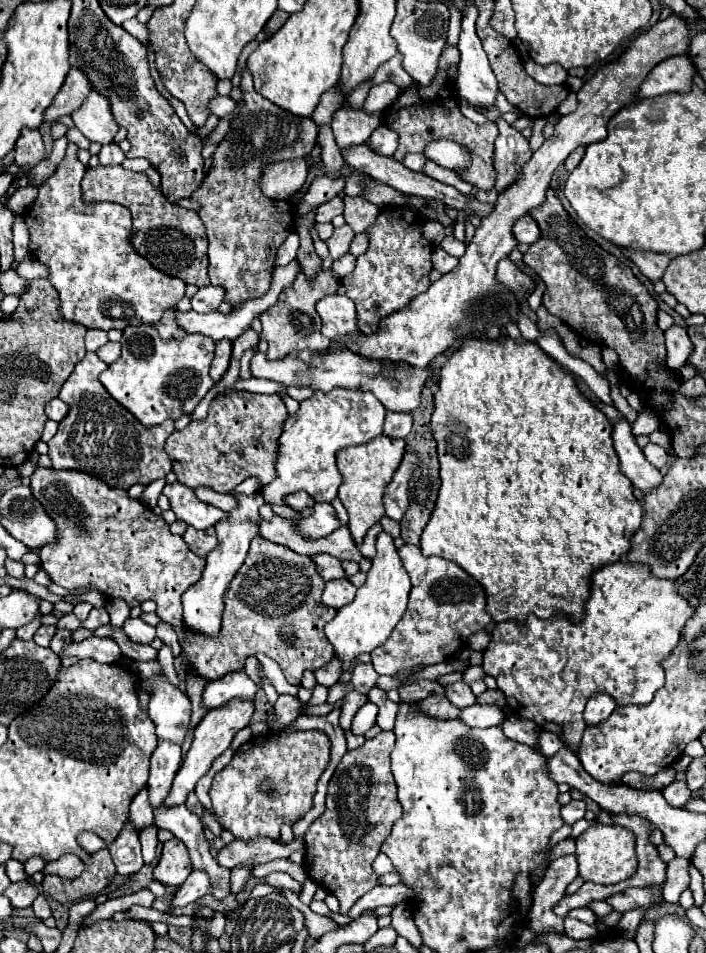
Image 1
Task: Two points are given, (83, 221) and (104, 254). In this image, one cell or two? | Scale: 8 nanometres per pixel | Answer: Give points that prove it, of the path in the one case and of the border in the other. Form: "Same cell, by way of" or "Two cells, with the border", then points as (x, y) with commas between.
Same cell, by way of (92, 240)

